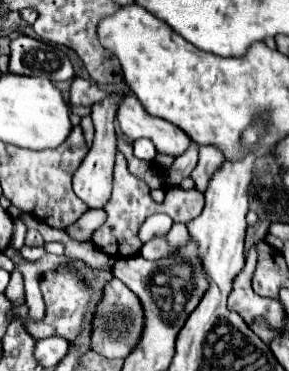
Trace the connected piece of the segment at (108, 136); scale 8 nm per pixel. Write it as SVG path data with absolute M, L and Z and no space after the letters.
M111 95L109 99L97 103L91 109L91 117L95 123L95 139L93 145L79 165L79 169L73 175L73 191L75 195L87 203L91 209L103 209L107 201L111 199L113 191L113 165L115 165L115 153L117 153L117 135L115 135L115 109L117 109L117 95Z

